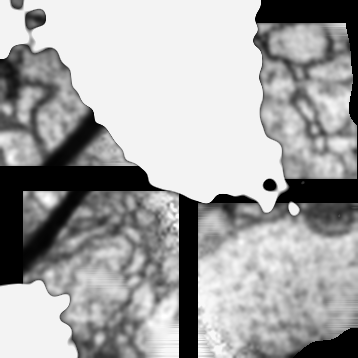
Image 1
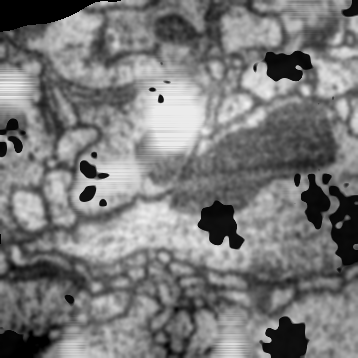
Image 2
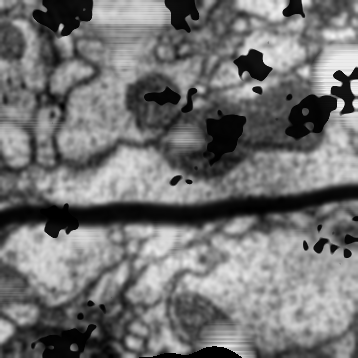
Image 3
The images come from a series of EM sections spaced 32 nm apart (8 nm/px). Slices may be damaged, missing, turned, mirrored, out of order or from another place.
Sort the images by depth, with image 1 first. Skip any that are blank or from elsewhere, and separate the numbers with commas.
1, 2, 3

